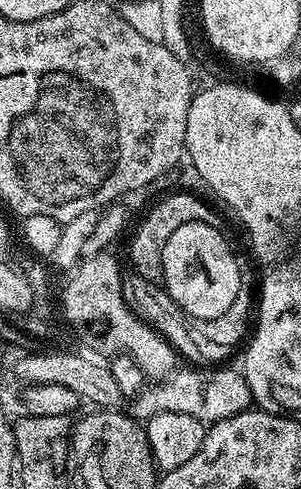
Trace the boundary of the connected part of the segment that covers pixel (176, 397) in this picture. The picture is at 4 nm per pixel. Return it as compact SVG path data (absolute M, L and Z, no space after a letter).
M214 368L174 369L160 380L150 381L144 385L137 396L132 399L132 417L148 420L163 416L163 412L183 412L183 416L195 416L195 420L212 424L242 414L254 405L253 393L247 384L244 373L233 370L213 370Z

